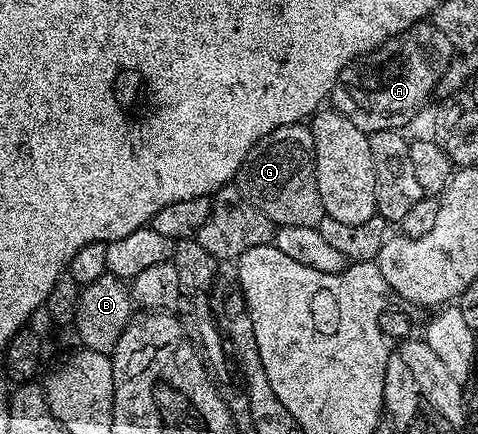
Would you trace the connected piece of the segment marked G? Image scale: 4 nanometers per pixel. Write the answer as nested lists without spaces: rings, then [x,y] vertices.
[[[307,124],[280,125],[253,145],[236,172],[234,184],[277,226],[319,226],[326,216],[316,186],[316,144]]]

